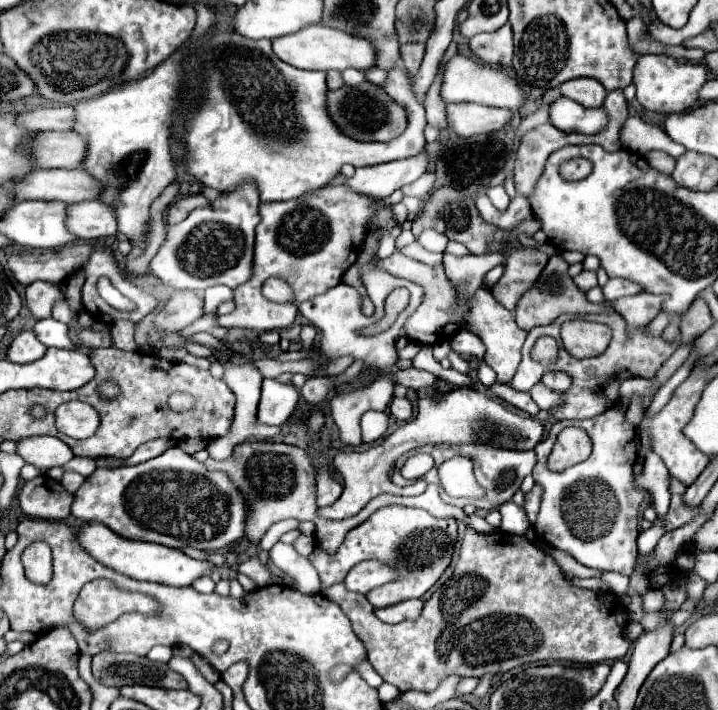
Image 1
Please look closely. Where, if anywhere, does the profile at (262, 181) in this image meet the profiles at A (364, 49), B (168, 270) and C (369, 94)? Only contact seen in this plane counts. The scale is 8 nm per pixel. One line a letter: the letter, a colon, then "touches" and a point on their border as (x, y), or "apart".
A: touches (292, 65)
B: touches (244, 181)
C: touches (368, 140)

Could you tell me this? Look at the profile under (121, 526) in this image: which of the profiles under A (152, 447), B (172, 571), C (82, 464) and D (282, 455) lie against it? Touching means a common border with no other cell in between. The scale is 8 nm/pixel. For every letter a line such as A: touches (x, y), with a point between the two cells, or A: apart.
A: touches (151, 458)
B: touches (129, 538)
C: touches (91, 473)
D: touches (237, 489)

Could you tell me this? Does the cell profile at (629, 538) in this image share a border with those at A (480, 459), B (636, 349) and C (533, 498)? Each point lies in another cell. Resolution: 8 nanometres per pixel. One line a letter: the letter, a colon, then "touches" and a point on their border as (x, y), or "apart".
A: touches (536, 461)
B: touches (586, 417)
C: touches (540, 502)

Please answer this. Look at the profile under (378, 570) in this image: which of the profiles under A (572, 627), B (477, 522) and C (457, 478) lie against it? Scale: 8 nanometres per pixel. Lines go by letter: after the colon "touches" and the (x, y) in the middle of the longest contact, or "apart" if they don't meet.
A: touches (352, 591)
B: apart
C: apart

